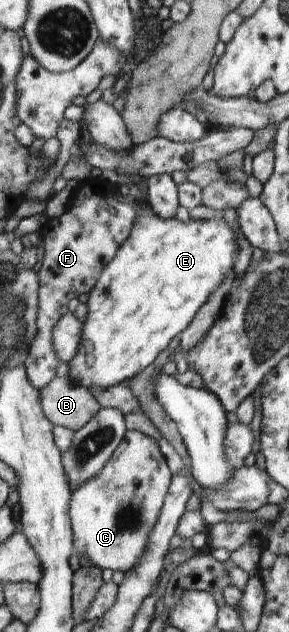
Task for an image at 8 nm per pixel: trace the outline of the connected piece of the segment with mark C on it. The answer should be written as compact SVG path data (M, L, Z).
M127 430L117 449L105 463L101 473L89 481L85 481L75 490L71 499L71 519L74 522L75 551L87 557L94 566L111 571L133 571L141 561L149 545L149 535L155 523L161 517L162 506L169 496L170 486L173 484L173 472L162 454L158 441L151 439L142 431Z

